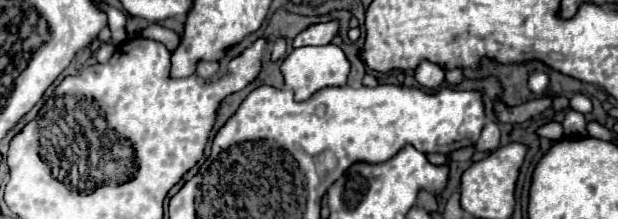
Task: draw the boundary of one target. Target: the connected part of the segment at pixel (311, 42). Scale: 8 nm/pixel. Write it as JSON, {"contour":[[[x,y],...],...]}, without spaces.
{"contour":[[[326,22],[326,24],[314,24],[310,28],[306,28],[304,32],[300,32],[294,38],[294,48],[302,48],[302,46],[322,46],[322,44],[330,44],[334,34],[338,30],[336,22]]]}

